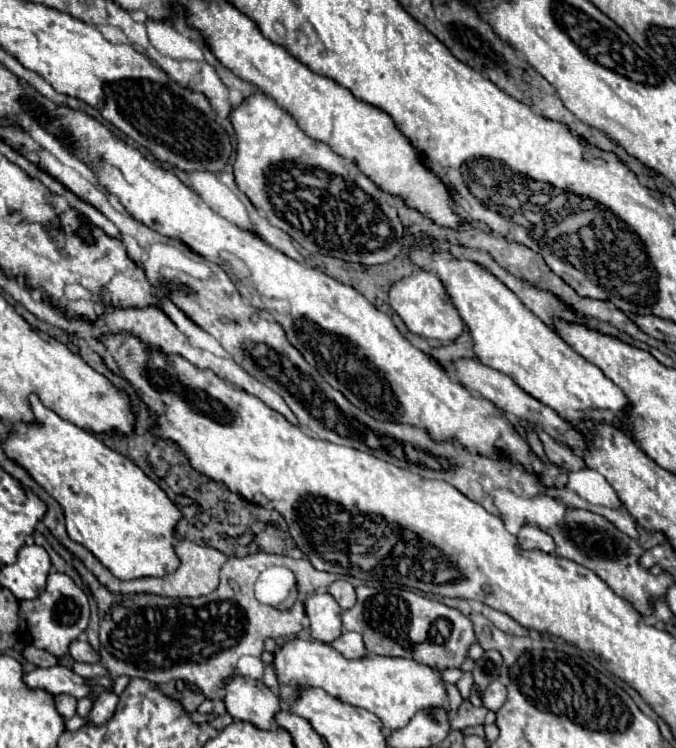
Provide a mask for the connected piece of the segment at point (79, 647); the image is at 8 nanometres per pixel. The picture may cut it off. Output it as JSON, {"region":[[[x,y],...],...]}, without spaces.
{"region":[[[75,641],[75,643],[71,643],[69,655],[75,661],[81,661],[81,663],[97,663],[99,661],[99,655],[91,649],[91,645],[87,641]]]}

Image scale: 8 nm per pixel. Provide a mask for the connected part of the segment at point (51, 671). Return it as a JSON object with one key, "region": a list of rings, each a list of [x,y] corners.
{"region":[[[55,665],[55,667],[35,667],[33,671],[23,675],[23,683],[29,689],[43,689],[51,695],[59,695],[59,693],[67,693],[75,699],[87,697],[91,693],[91,687],[85,685],[83,677],[75,675],[71,669],[63,667],[63,665]]]}

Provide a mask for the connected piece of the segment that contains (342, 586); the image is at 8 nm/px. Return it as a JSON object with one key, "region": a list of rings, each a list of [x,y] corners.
{"region":[[[335,581],[335,583],[331,583],[331,587],[327,591],[333,595],[333,599],[339,603],[339,607],[343,611],[347,611],[355,605],[355,587],[351,583]]]}

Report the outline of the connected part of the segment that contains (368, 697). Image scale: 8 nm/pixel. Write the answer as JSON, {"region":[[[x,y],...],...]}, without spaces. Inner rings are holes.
{"region":[[[295,637],[275,651],[271,665],[279,681],[279,701],[283,705],[295,699],[295,687],[299,687],[299,683],[303,683],[303,687],[321,687],[343,703],[351,703],[353,707],[375,713],[385,731],[405,727],[419,709],[443,707],[447,697],[437,669],[403,657],[367,655],[351,661],[339,655],[339,651],[335,651],[331,645],[319,641],[303,641]]]}

